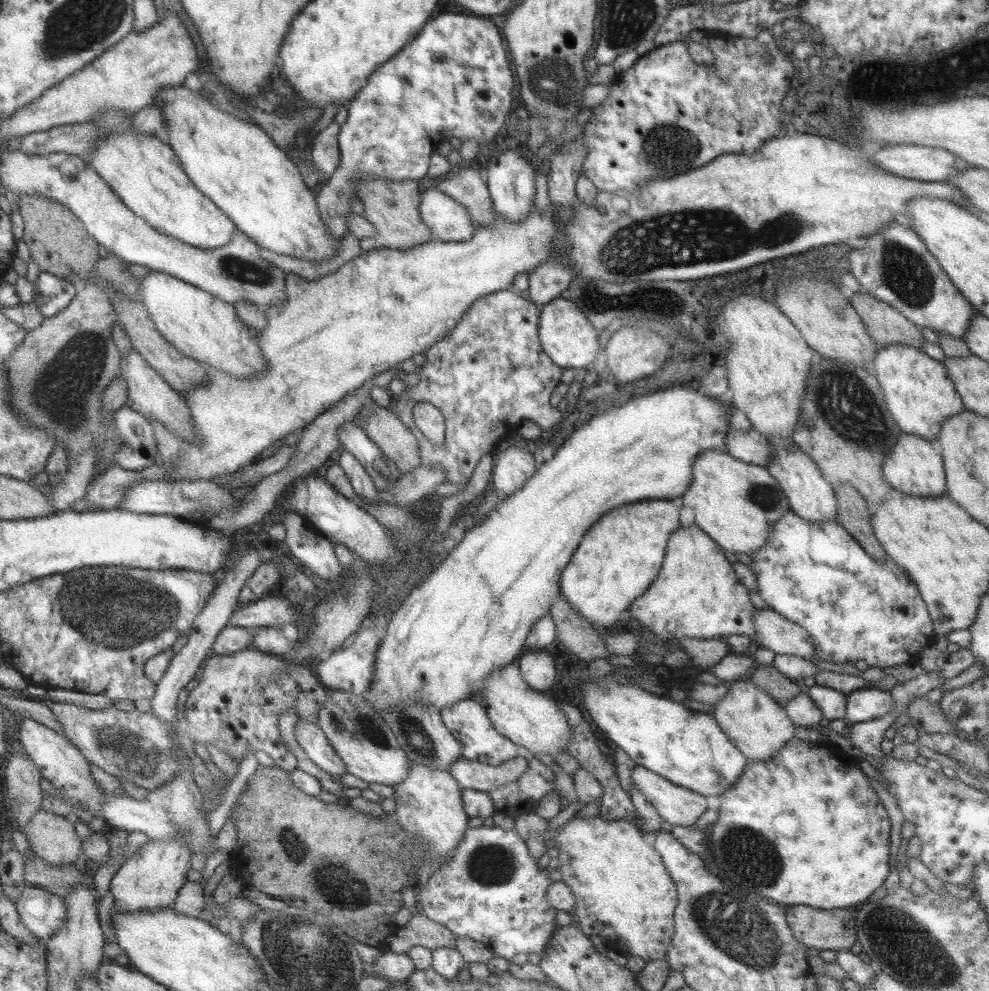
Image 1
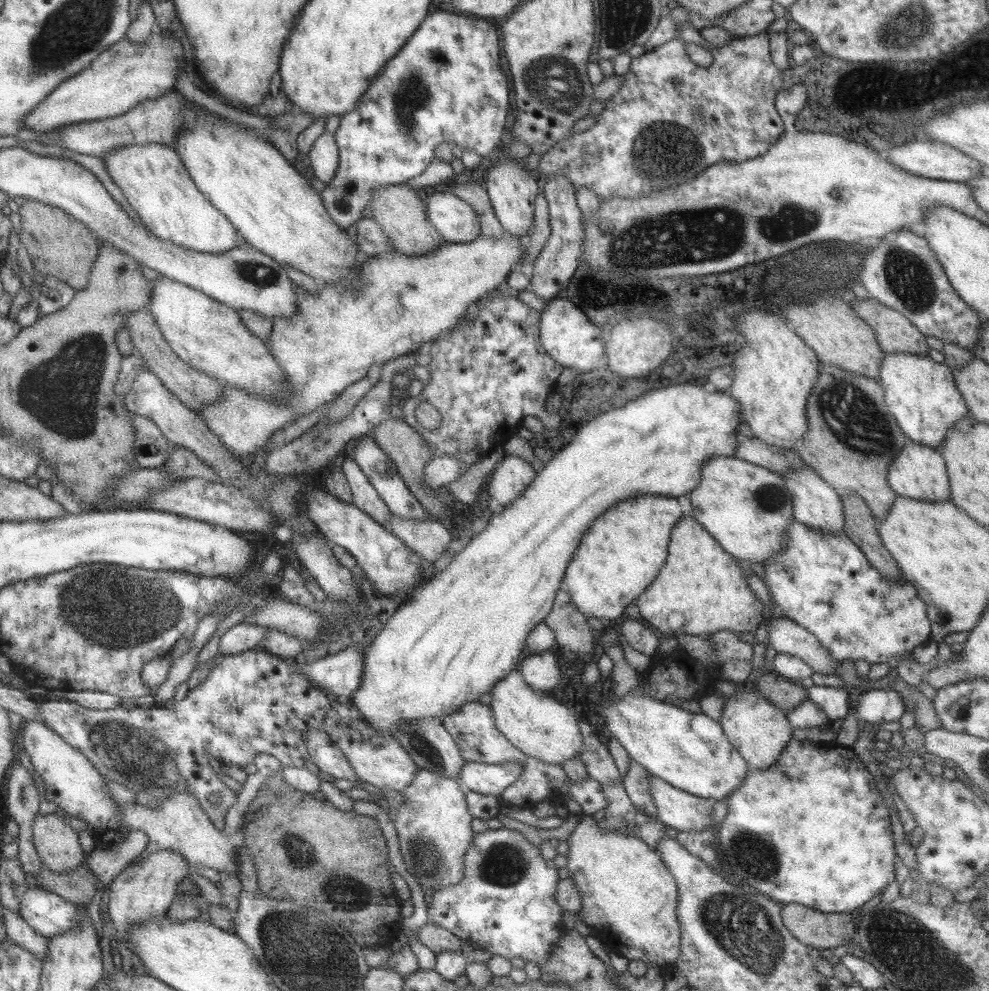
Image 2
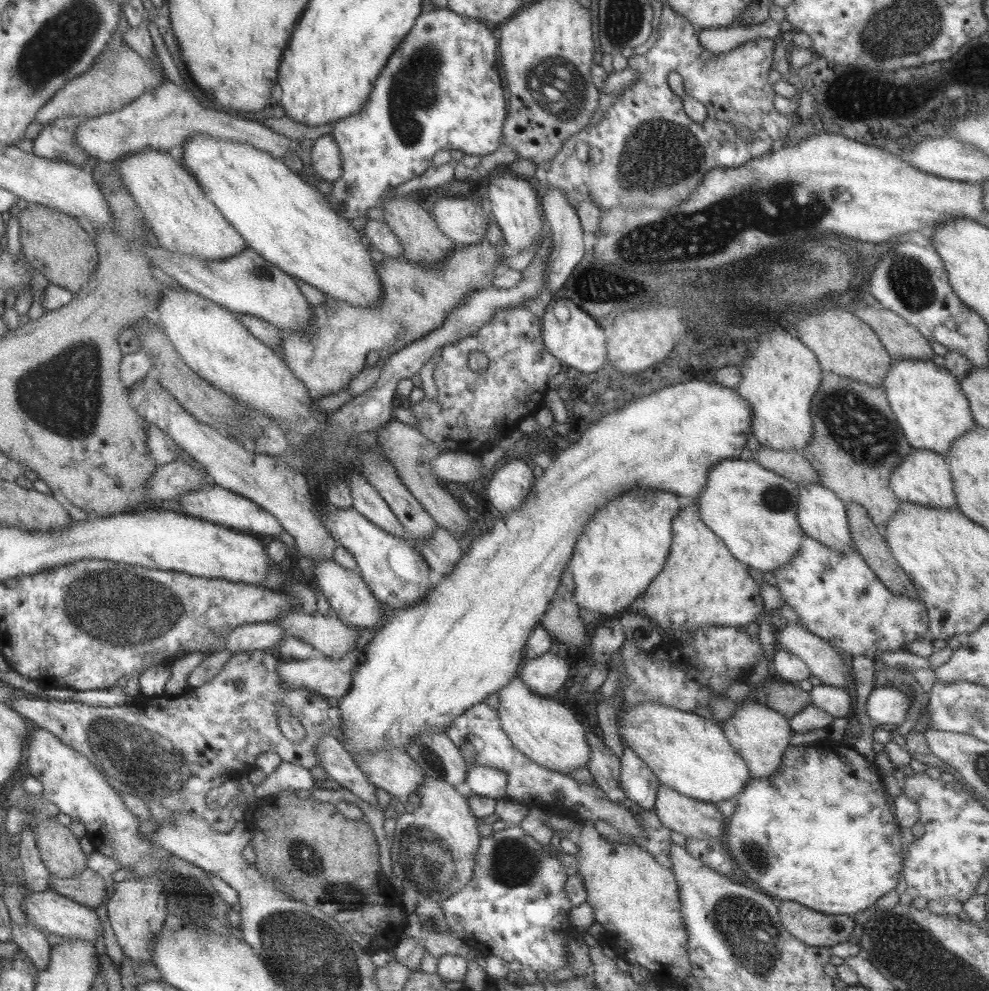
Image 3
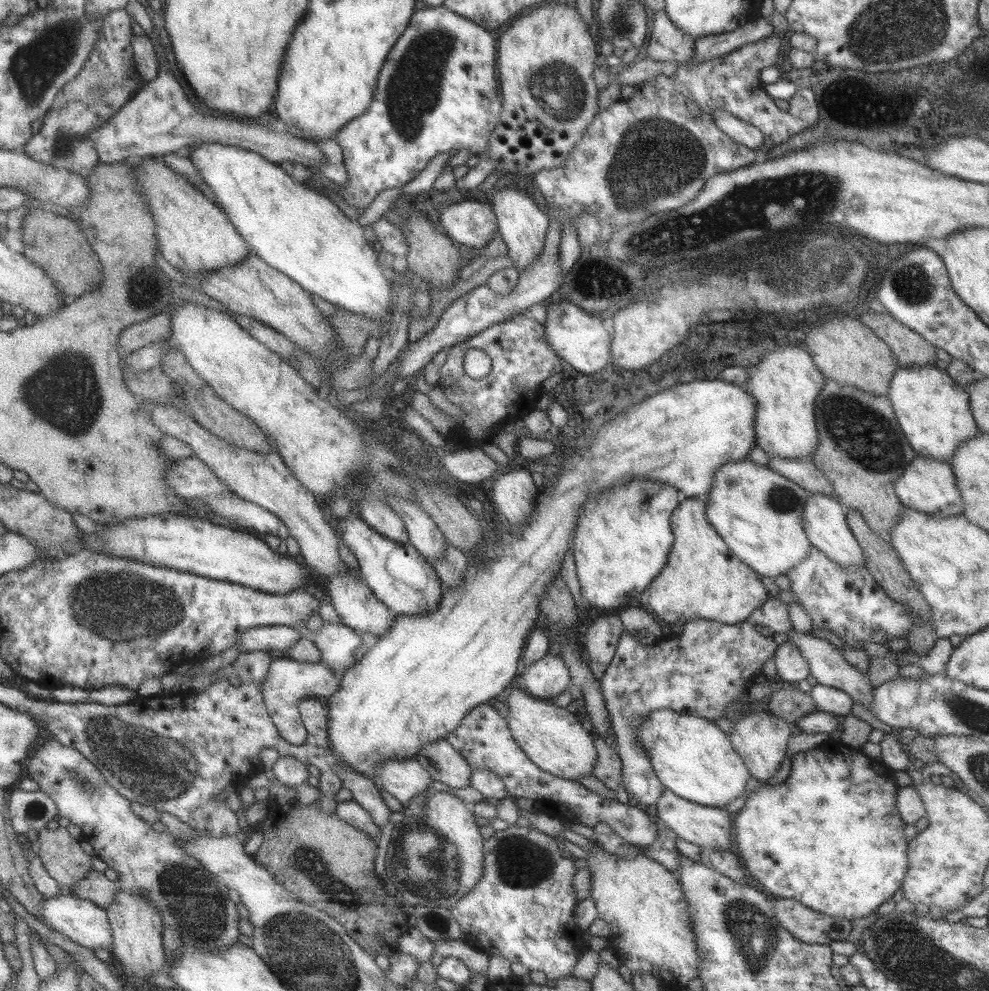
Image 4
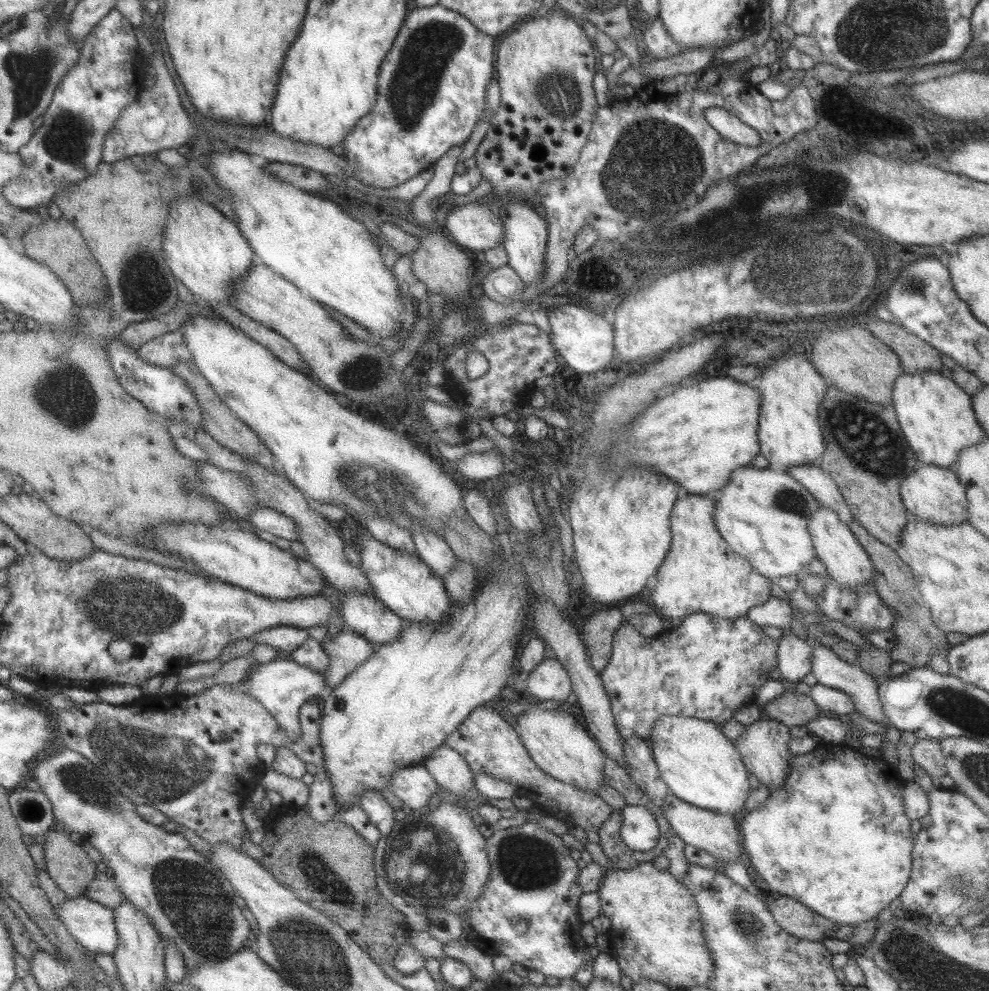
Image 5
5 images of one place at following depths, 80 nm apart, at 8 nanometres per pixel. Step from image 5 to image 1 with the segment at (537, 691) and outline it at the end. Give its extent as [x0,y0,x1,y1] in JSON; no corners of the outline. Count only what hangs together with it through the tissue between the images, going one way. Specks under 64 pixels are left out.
[518,652,555,693]

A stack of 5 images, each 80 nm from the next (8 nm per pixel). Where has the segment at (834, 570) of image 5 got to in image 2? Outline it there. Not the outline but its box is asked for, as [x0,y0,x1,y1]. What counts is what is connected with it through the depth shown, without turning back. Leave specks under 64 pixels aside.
[780,464,844,534]

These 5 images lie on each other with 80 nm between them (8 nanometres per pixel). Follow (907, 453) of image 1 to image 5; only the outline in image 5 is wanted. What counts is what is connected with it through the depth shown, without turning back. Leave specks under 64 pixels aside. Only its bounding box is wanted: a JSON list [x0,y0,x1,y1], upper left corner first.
[899,464,968,526]

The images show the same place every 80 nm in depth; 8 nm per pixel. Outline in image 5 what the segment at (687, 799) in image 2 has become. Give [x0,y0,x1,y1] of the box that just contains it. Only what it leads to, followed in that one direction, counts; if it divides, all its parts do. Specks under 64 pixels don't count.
[658,794,744,862]

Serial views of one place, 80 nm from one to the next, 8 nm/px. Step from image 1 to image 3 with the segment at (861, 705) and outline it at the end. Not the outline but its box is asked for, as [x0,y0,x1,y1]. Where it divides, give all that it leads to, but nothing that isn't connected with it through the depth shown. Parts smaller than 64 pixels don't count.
[866,684,913,725]

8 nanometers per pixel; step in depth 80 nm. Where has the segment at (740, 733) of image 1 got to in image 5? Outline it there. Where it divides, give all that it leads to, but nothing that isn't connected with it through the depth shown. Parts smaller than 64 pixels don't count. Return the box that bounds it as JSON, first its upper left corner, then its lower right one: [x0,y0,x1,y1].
[735,715,790,792]

